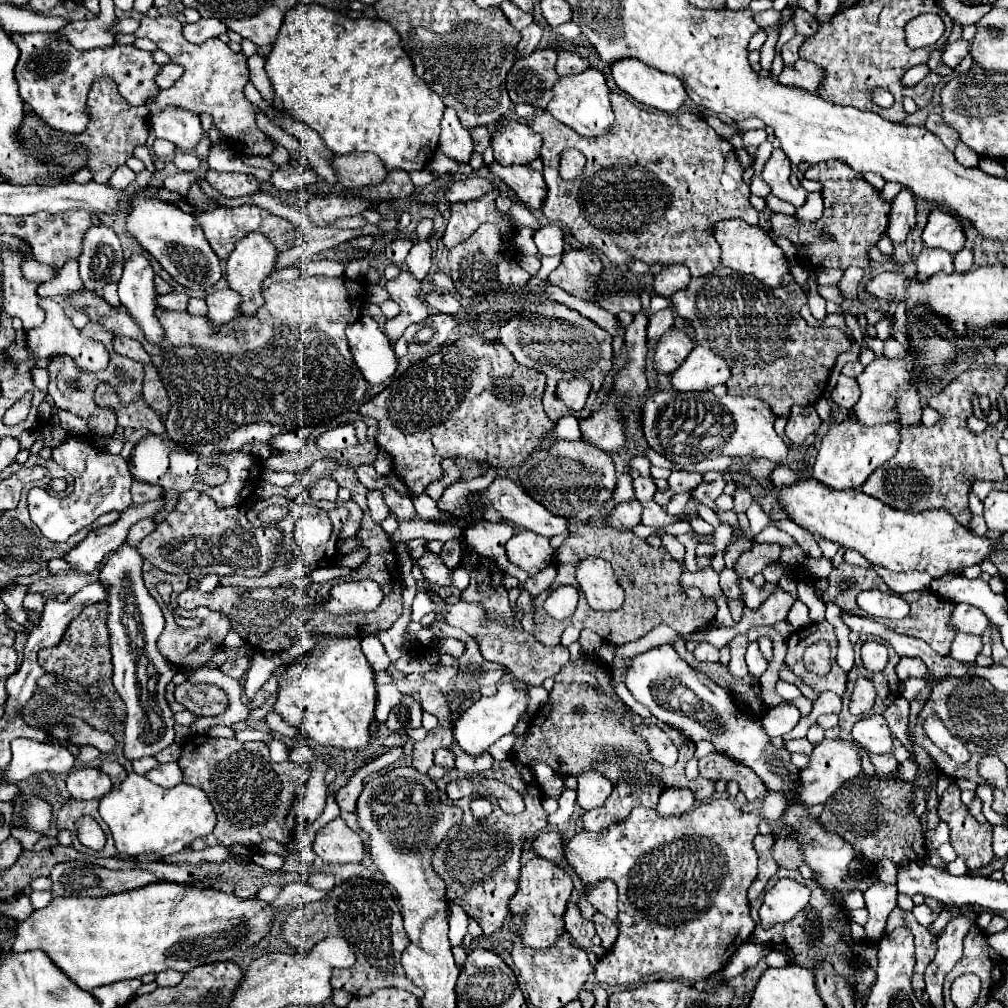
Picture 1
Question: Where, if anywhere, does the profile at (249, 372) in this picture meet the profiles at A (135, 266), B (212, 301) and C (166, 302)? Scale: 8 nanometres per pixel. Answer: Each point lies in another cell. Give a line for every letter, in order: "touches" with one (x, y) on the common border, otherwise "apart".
A: touches (163, 330)
B: touches (221, 325)
C: touches (170, 310)

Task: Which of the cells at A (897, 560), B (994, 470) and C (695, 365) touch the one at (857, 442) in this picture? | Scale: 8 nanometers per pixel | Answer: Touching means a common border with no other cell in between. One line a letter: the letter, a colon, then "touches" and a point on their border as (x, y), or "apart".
A: touches (832, 488)
B: touches (885, 461)
C: apart

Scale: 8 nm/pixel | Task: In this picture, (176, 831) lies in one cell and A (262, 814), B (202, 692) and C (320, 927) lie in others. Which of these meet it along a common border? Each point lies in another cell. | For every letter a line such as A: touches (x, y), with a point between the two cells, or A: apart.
A: touches (212, 807)
B: apart
C: apart

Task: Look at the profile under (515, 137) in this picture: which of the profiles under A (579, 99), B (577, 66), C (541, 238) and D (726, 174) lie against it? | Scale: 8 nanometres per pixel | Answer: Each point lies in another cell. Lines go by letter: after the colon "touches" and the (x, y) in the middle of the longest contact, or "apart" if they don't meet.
A: apart
B: apart
C: apart
D: touches (540, 137)

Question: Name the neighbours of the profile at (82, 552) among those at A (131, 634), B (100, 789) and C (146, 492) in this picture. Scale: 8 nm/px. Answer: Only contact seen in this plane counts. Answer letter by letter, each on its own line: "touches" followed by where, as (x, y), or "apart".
A: touches (111, 552)
B: apart
C: touches (147, 501)

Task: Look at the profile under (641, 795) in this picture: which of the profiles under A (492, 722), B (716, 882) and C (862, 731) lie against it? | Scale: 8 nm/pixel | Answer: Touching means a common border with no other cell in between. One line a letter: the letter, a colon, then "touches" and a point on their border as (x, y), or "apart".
A: apart
B: touches (619, 819)
C: apart

